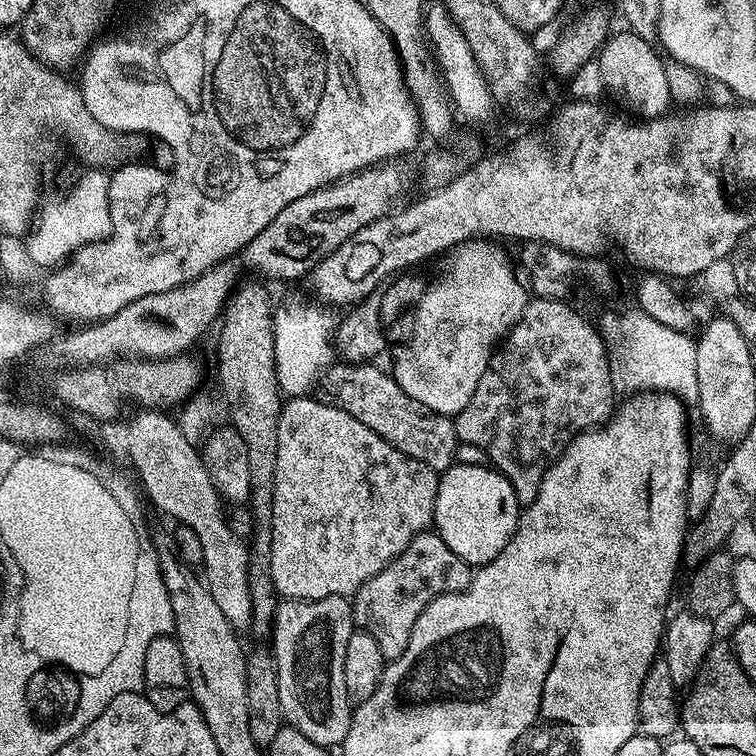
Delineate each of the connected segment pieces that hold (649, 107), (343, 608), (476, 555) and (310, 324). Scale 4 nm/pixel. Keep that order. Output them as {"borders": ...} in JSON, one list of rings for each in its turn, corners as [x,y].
{"borders":[[[[627,30],[609,35],[598,53],[600,80],[629,108],[631,115],[644,120],[655,120],[669,111],[672,104],[670,85],[666,82],[665,61],[656,54],[657,49],[638,34]]],[[[342,596],[317,600],[284,598],[277,603],[276,614],[272,617],[270,651],[275,656],[278,666],[278,702],[282,702],[285,721],[302,734],[306,734],[310,742],[329,750],[343,745],[352,721],[354,705],[349,700],[346,690],[344,659],[346,642],[350,642],[353,631],[352,605]]],[[[456,462],[439,473],[432,515],[434,531],[462,562],[479,566],[498,558],[518,526],[521,511],[514,486],[491,466]]],[[[288,300],[285,304],[275,305],[272,317],[272,339],[276,341],[276,387],[285,397],[309,395],[317,387],[320,373],[333,363],[334,337],[337,317],[332,317],[333,309],[320,302],[307,304],[304,300]]]]}

